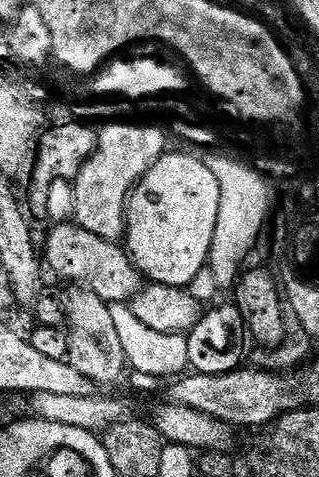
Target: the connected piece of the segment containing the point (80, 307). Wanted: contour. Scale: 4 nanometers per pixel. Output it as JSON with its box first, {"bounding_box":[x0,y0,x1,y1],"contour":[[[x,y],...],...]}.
{"bounding_box":[66,286,129,385],"contour":[[[73,286],[68,291],[68,321],[66,324],[70,349],[67,361],[84,377],[90,377],[97,385],[116,383],[129,370],[128,358],[122,349],[118,329],[110,317],[110,305],[98,297],[98,293],[84,287]]]}

